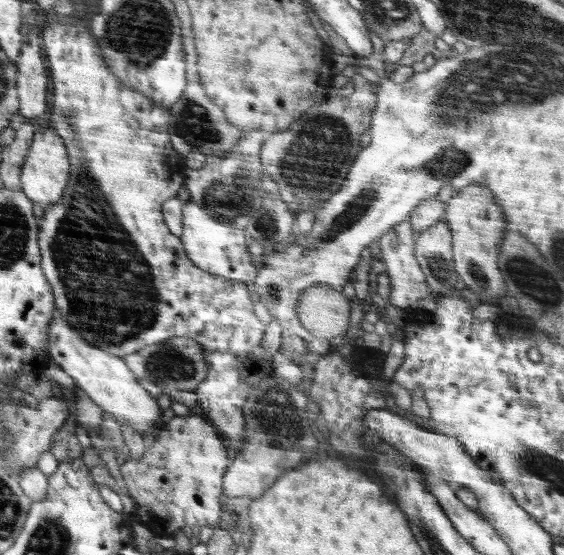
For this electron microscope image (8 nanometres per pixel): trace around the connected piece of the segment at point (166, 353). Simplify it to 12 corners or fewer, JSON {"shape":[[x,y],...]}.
{"shape":[[190,337],[123,356],[163,393],[194,392],[206,378],[202,345]]}

